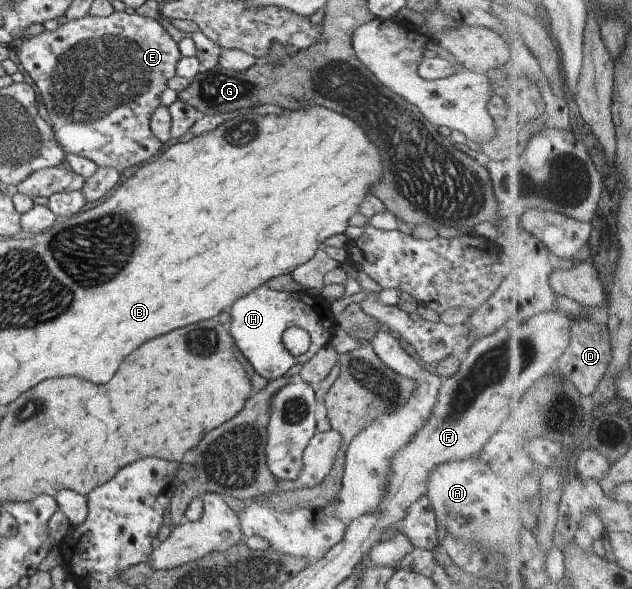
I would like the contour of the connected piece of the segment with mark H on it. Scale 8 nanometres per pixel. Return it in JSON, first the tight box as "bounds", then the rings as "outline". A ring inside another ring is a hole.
{"bounds":[227,285,339,380],"outline":[[[267,285],[255,288],[246,296],[235,300],[227,310],[231,321],[227,325],[235,346],[259,374],[267,380],[283,377],[293,366],[305,365],[321,348],[329,346],[339,328],[334,314],[322,296],[309,296],[305,292],[277,292]],[[299,326],[310,335],[310,348],[305,355],[293,357],[282,344],[287,328]]]}

